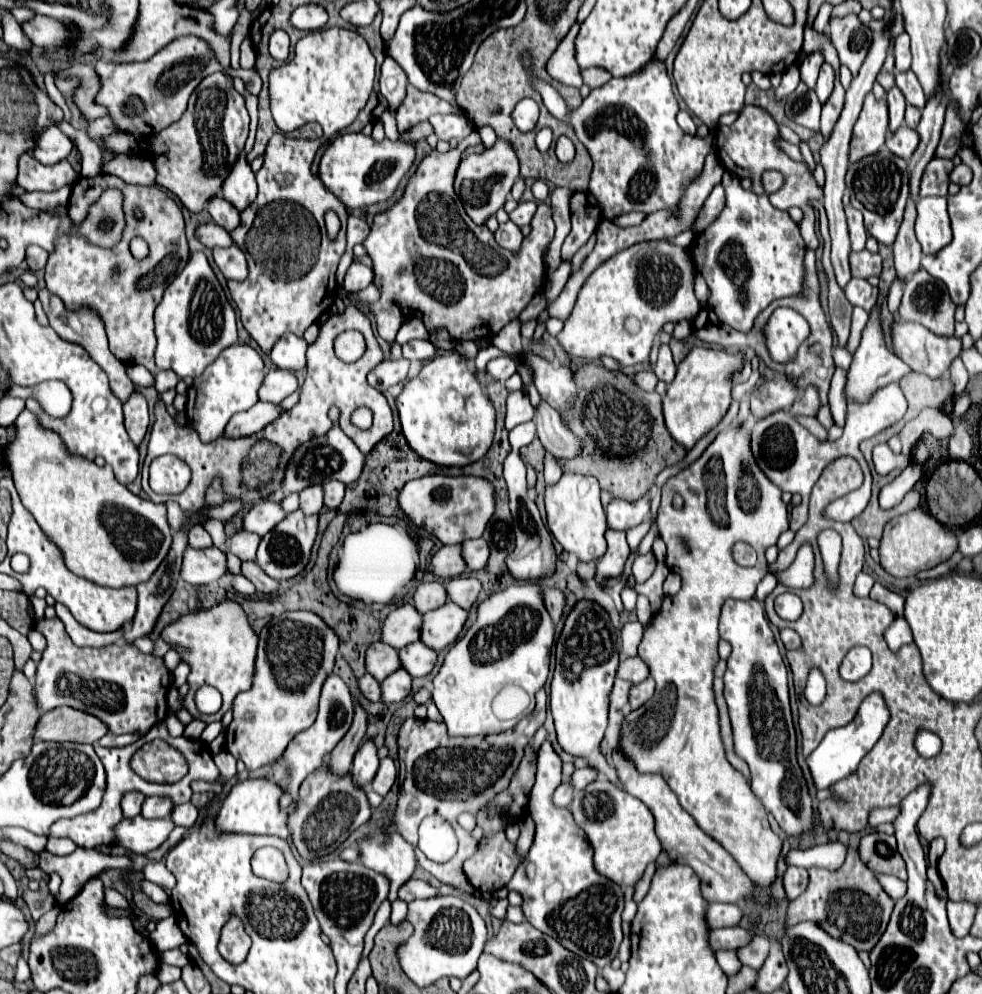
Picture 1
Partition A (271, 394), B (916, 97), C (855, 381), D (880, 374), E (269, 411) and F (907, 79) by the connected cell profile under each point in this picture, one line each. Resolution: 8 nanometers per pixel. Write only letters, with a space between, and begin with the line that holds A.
A
B F
C D
E

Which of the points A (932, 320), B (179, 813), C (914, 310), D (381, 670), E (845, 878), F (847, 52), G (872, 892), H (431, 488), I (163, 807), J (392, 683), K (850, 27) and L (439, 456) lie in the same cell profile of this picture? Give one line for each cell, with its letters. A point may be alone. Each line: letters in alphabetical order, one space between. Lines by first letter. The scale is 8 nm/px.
A C
B
D
E G
F K
H
I
J
L

